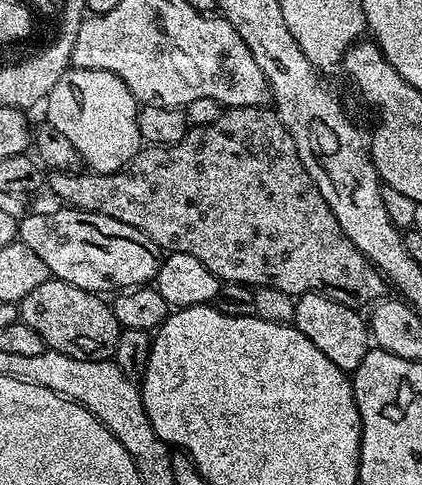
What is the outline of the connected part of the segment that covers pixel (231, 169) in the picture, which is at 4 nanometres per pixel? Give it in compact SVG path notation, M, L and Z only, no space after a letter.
M269 107L253 108L226 108L216 118L216 122L208 122L199 128L191 127L180 138L180 142L167 144L165 146L143 147L129 165L120 169L119 172L95 172L93 170L82 170L77 174L72 172L50 172L48 176L48 188L59 196L63 205L79 208L85 212L99 212L108 218L116 218L116 222L124 222L136 230L144 233L152 243L157 244L159 249L167 253L179 252L180 254L192 254L199 262L204 262L212 274L216 274L219 280L227 284L243 284L254 288L271 288L272 290L284 290L284 294L292 297L303 296L306 292L319 292L321 296L327 296L341 304L347 304L350 308L359 310L367 306L373 306L383 299L388 292L388 281L381 272L375 268L374 263L368 259L340 230L336 214L324 202L324 194L312 182L308 170L304 170L304 162L300 162L300 154L296 154L296 146L292 142L292 134L280 122L277 112Z

